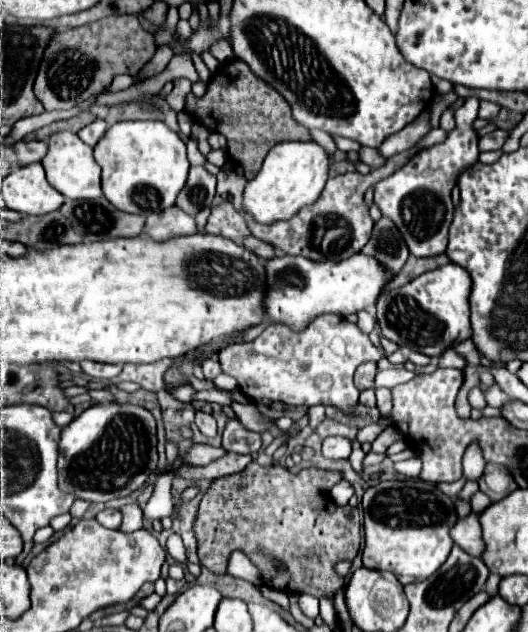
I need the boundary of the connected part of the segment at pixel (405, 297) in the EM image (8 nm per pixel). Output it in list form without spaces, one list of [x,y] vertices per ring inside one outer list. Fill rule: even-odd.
[[[458,264],[440,266],[432,272],[424,272],[416,280],[402,286],[396,296],[386,296],[386,292],[378,298],[378,326],[382,336],[396,342],[398,346],[406,346],[414,352],[426,356],[438,356],[444,350],[452,348],[456,342],[470,338],[470,312],[468,312],[468,294],[470,294],[470,274]]]

